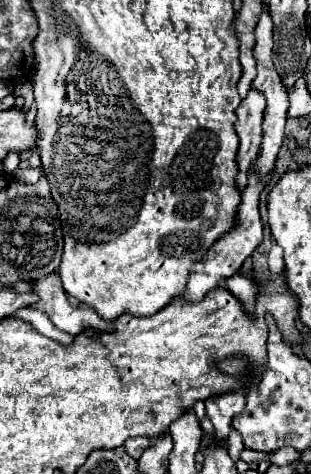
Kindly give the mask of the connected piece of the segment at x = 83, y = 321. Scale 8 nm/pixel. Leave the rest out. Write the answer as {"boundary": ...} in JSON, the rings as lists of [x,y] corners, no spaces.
{"boundary":[[[56,272],[34,282],[34,294],[40,296],[40,302],[34,308],[42,310],[54,322],[56,328],[72,336],[78,336],[80,332],[90,328],[96,332],[112,332],[114,328],[112,324],[100,320],[100,316],[92,308],[72,306]]]}

